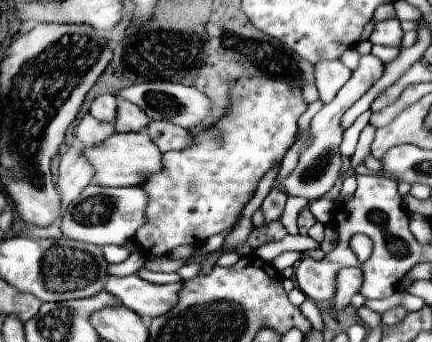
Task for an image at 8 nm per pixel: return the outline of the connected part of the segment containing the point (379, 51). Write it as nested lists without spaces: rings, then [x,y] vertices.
[[[373,46],[371,50],[373,56],[377,56],[381,62],[391,62],[397,54],[399,54],[399,48],[385,48],[385,46]]]

